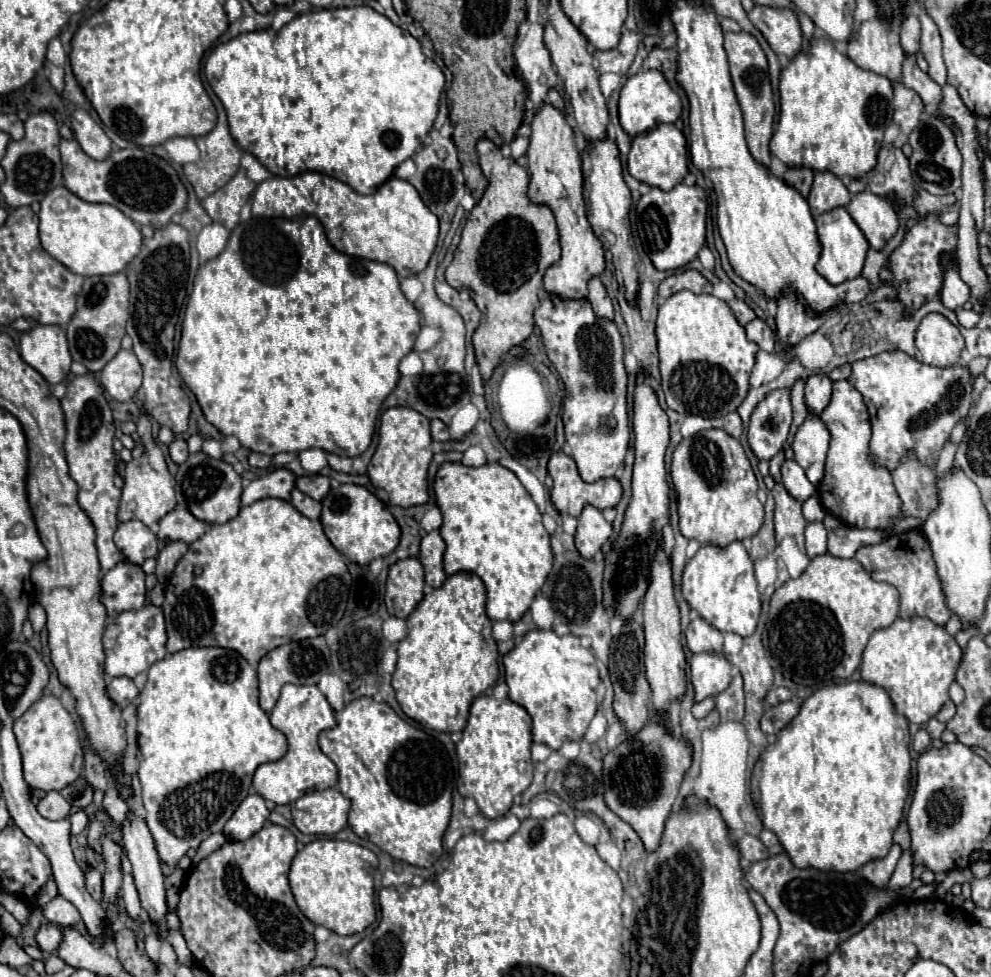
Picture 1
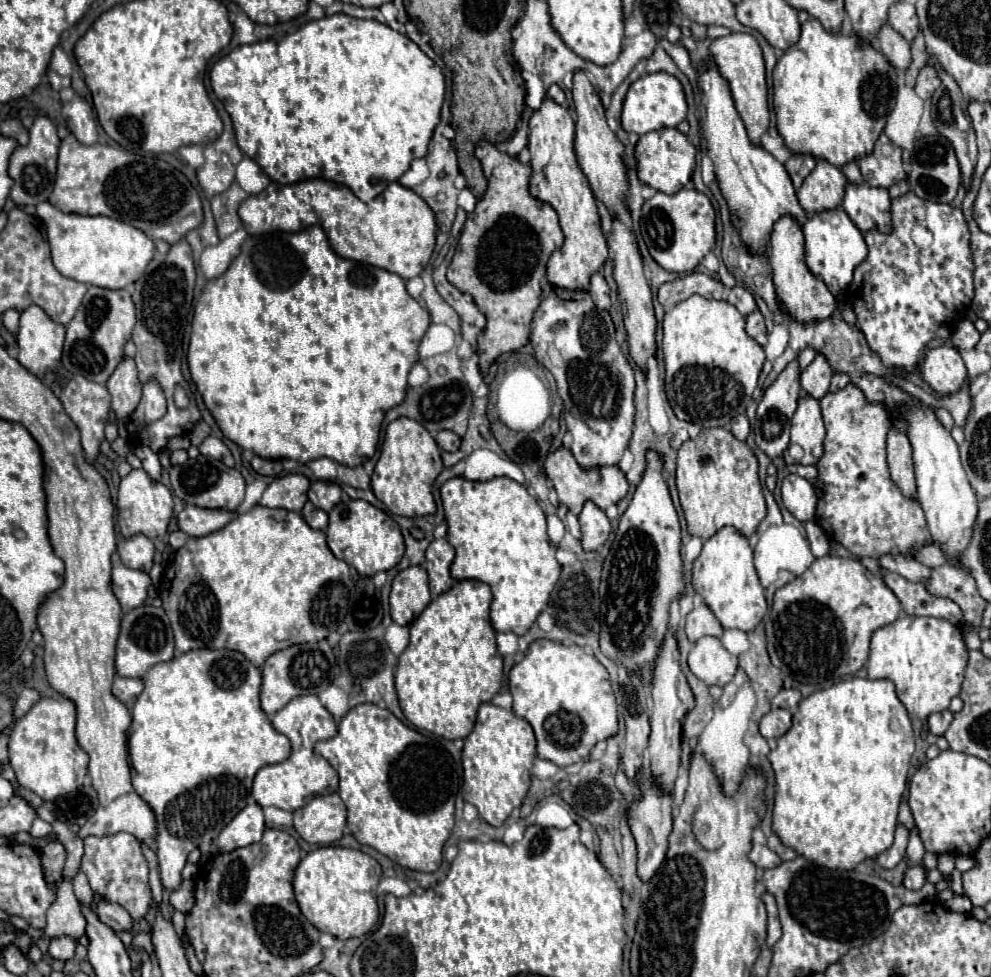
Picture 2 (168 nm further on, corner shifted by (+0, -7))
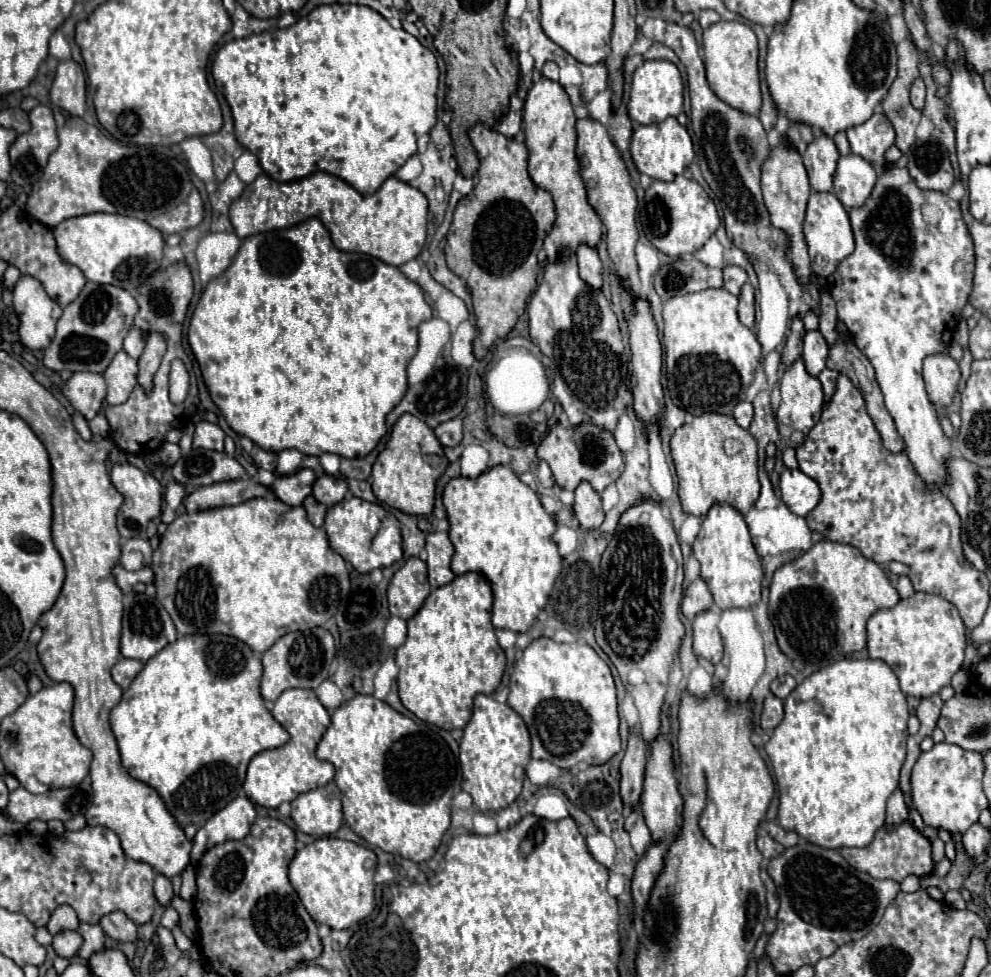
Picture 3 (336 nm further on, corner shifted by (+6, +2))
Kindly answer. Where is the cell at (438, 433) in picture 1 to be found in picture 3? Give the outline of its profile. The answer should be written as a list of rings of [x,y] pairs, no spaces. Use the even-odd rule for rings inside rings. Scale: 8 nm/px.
[[[463,411],[457,419],[445,421],[439,427],[435,427],[435,435],[445,447],[455,447],[455,445],[461,443],[463,438],[463,418],[465,415],[466,412]]]

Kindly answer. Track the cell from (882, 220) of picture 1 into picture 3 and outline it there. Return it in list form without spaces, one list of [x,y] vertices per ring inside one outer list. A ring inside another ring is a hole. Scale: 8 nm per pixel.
[[[847,153],[837,161],[835,177],[833,177],[833,193],[845,207],[861,207],[869,197],[873,185],[877,181],[877,173],[871,163],[863,157]]]

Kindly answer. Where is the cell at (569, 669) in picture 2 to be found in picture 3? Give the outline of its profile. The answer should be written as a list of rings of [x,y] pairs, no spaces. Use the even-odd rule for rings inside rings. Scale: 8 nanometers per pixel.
[[[535,639],[515,663],[515,671],[509,679],[509,705],[523,717],[531,733],[531,757],[549,761],[561,769],[575,769],[577,763],[599,765],[607,763],[621,751],[619,715],[617,715],[617,691],[609,665],[587,643],[555,643],[553,639]]]

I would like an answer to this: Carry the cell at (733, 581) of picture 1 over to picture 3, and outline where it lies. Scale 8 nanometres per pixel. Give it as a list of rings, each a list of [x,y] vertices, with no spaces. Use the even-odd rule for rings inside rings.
[[[715,503],[709,509],[693,543],[693,555],[701,563],[701,579],[709,585],[719,609],[753,607],[761,599],[761,557],[751,543],[751,535],[743,515],[735,507],[727,503]]]

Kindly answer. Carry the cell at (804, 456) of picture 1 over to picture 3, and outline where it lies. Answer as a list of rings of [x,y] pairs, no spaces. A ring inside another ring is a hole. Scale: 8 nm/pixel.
[[[799,357],[799,359],[795,359],[795,363],[791,363],[785,369],[785,373],[781,377],[781,383],[779,383],[779,393],[781,393],[781,403],[775,411],[777,427],[779,427],[779,433],[787,439],[787,445],[797,447],[797,443],[789,441],[789,437],[791,437],[793,431],[809,433],[809,429],[819,421],[821,407],[823,407],[823,387],[821,387],[821,381],[817,377],[813,377],[805,371],[805,363]]]

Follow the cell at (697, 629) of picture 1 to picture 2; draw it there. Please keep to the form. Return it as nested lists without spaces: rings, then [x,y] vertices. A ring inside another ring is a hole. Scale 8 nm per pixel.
[[[701,604],[697,608],[693,608],[693,612],[687,616],[687,626],[685,626],[687,638],[691,644],[695,644],[701,636],[717,636],[721,638],[721,624],[717,622],[717,618],[713,616],[713,612]]]

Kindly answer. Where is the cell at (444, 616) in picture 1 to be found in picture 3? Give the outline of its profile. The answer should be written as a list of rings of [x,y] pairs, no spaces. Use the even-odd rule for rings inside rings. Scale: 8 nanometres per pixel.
[[[463,573],[457,575],[451,583],[431,591],[423,607],[407,621],[407,641],[395,653],[395,661],[399,667],[397,685],[403,705],[421,721],[433,723],[447,731],[463,729],[473,715],[475,695],[491,695],[499,687],[505,671],[505,653],[497,643],[495,627],[491,623],[491,607],[493,591],[489,581],[479,573]]]

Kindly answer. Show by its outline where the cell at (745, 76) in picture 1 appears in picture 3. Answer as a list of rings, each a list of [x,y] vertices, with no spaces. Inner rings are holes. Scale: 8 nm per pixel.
[[[719,21],[703,31],[703,51],[707,83],[719,99],[743,113],[759,113],[761,91],[759,91],[759,71],[757,71],[757,37],[755,33],[739,21]]]

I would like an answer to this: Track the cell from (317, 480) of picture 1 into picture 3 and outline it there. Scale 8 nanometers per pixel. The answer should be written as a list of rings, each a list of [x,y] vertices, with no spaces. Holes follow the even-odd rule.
[[[321,475],[313,485],[313,497],[327,507],[331,507],[335,503],[341,503],[345,499],[347,491],[349,491],[347,481],[345,479],[335,479],[331,475]]]

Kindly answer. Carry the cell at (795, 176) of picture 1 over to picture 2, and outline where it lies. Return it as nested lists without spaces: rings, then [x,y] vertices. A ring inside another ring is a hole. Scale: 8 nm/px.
[[[791,156],[791,158],[785,162],[785,170],[789,172],[795,188],[801,188],[805,176],[809,176],[809,172],[815,168],[815,164],[817,164],[817,162],[815,162],[815,158],[811,158],[811,156]]]

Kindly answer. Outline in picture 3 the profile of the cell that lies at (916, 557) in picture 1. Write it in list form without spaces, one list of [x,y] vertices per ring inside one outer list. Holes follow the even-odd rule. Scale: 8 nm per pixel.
[[[899,577],[899,581],[897,581],[897,593],[899,593],[899,597],[901,599],[907,599],[907,597],[911,597],[913,593],[915,593],[915,589],[913,589],[913,585],[911,585],[911,581],[909,581],[909,577]]]

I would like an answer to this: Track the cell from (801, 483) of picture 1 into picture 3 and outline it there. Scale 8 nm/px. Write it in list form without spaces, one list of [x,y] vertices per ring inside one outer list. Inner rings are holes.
[[[799,469],[781,473],[781,499],[791,513],[805,517],[821,499],[819,485]]]

